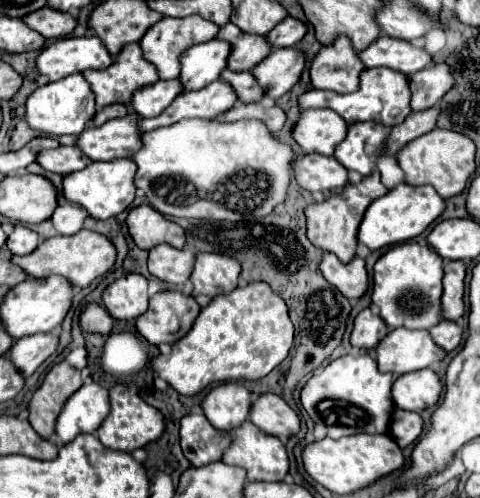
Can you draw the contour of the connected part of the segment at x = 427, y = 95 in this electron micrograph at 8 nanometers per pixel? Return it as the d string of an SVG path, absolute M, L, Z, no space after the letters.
M446 63L426 67L424 71L414 73L410 77L412 111L424 111L428 107L434 107L452 87L454 87L454 77Z

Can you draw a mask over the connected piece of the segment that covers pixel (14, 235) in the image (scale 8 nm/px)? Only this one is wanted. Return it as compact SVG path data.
M16 225L16 229L8 235L6 247L14 253L14 255L28 255L32 253L40 243L40 235L32 229L28 229L26 225Z

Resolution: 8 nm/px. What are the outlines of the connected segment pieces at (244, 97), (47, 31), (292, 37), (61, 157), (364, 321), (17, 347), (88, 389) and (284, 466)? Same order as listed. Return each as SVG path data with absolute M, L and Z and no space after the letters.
M224 69L222 79L234 87L242 103L258 103L264 99L264 89L258 85L252 73L232 73L230 69Z
M44 7L40 11L34 11L30 15L24 17L24 21L28 23L28 27L32 27L34 31L40 31L40 35L44 35L46 39L58 39L58 37L66 37L74 31L76 27L76 17L72 17L70 13L62 13L56 11L52 7Z
M286 17L266 37L274 49L280 49L280 47L296 45L306 35L306 31L308 31L308 25L304 21L294 19L294 17Z
M58 147L58 149L42 151L36 161L46 171L54 171L60 175L70 175L74 171L80 171L90 163L90 159L78 147Z
M364 309L354 319L350 343L352 347L358 347L358 349L372 349L386 335L388 335L388 325L382 321L382 317L372 313L372 309Z
M38 333L18 339L6 355L12 359L12 363L24 377L30 377L56 351L56 347L56 333Z
M82 385L64 405L58 423L56 435L70 443L80 433L94 433L110 413L108 391L98 385Z
M244 421L240 427L232 429L230 435L232 435L234 441L232 441L232 447L222 457L224 463L238 465L238 467L246 469L248 471L248 481L284 481L284 477L290 469L290 461L288 461L286 447L282 445L282 441L278 437L260 431L250 421Z

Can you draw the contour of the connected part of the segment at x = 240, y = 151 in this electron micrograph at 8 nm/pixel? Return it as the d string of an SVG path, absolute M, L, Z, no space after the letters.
M184 119L170 127L154 129L142 135L144 147L132 157L138 165L136 187L148 197L148 203L172 217L210 219L210 221L244 221L260 219L274 211L288 195L288 183L294 171L294 151L276 139L258 119L220 123L208 119Z

